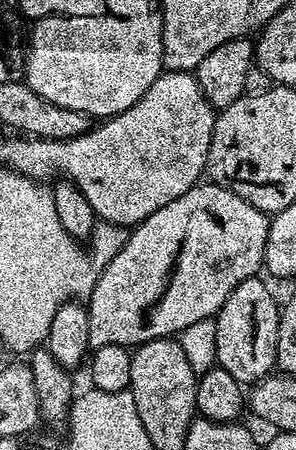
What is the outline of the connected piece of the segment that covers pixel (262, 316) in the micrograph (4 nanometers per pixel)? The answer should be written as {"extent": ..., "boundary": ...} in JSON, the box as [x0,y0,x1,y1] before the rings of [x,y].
{"extent":[214,275,280,385],"boundary":[[[256,275],[241,282],[214,318],[216,364],[242,385],[252,385],[272,374],[277,363],[280,306],[260,279]]]}

